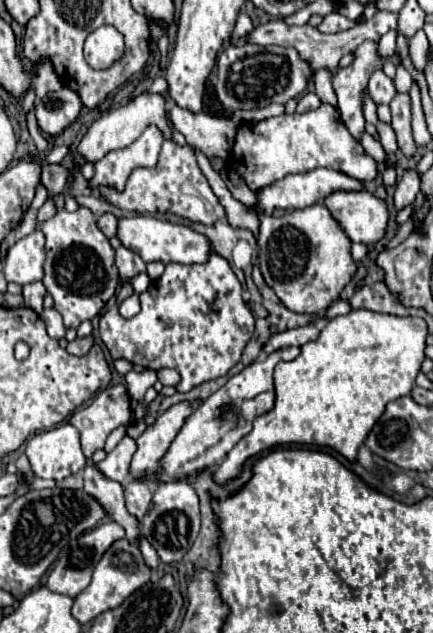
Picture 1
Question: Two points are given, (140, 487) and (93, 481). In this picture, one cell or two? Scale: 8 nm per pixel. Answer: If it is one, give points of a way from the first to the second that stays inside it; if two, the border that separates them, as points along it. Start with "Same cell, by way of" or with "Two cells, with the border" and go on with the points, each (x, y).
Two cells, with the border (123, 485), (123, 495), (127, 511), (131, 515), (134, 515), (135, 519), (141, 521)

